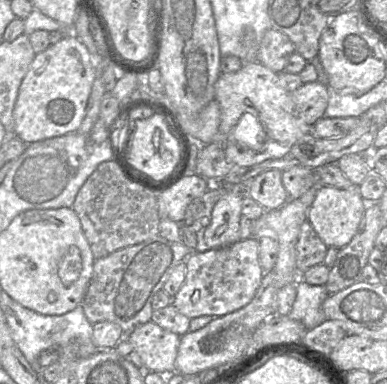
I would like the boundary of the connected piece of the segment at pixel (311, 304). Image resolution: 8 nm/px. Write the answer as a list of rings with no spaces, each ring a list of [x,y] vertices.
[[[304,280],[296,286],[296,298],[288,317],[302,322],[307,330],[311,330],[326,320],[322,304],[329,296],[325,285],[309,285]]]

